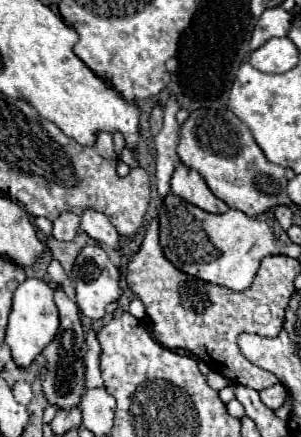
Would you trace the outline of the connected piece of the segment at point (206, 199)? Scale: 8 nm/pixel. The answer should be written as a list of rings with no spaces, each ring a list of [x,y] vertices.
[[[183,163],[175,167],[175,173],[171,177],[171,191],[187,203],[193,203],[209,213],[225,213],[229,209],[221,199],[211,193],[203,177],[199,177],[195,169],[187,169],[187,165]]]

